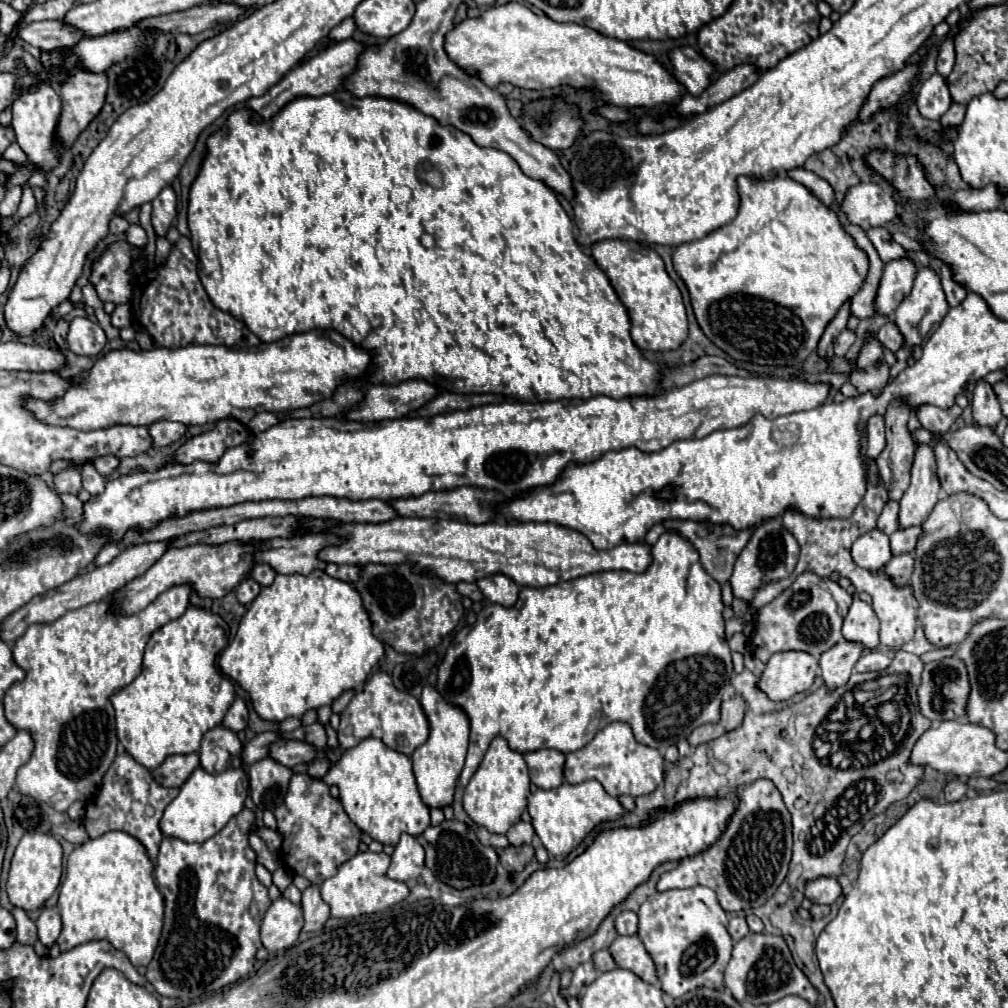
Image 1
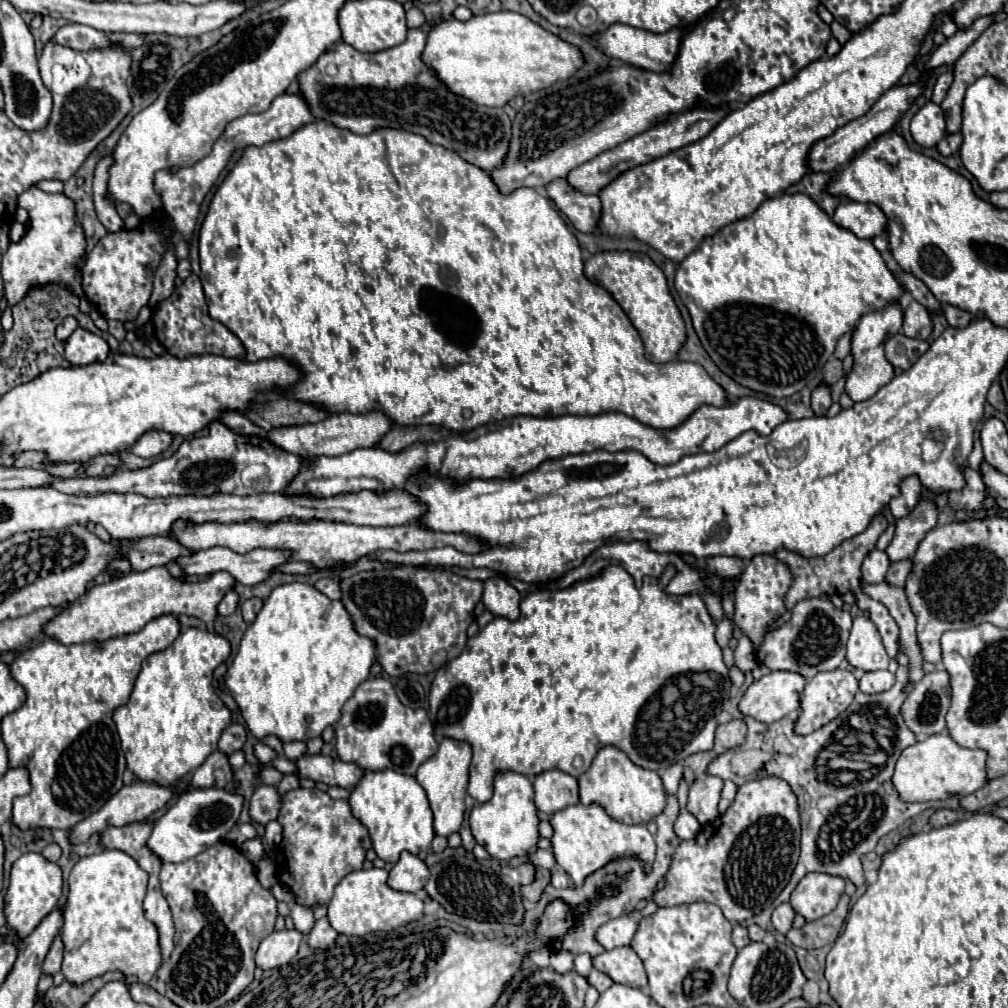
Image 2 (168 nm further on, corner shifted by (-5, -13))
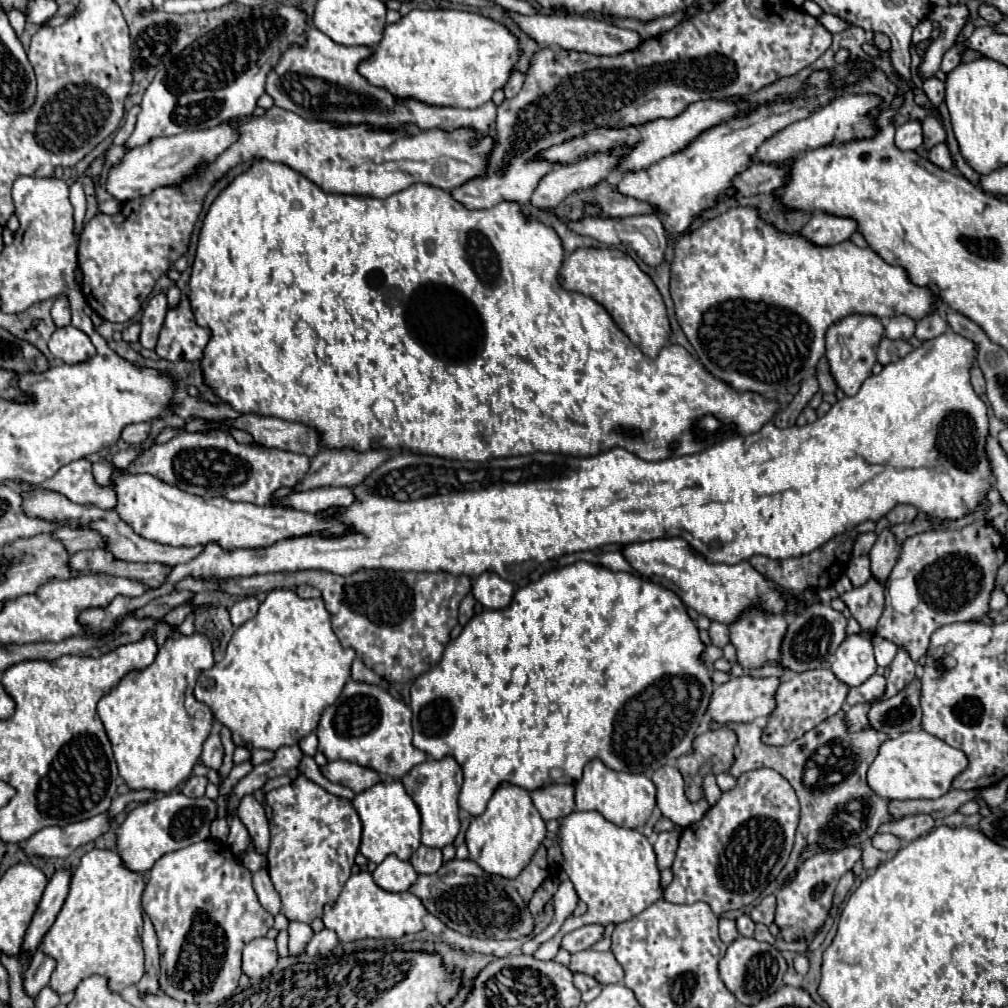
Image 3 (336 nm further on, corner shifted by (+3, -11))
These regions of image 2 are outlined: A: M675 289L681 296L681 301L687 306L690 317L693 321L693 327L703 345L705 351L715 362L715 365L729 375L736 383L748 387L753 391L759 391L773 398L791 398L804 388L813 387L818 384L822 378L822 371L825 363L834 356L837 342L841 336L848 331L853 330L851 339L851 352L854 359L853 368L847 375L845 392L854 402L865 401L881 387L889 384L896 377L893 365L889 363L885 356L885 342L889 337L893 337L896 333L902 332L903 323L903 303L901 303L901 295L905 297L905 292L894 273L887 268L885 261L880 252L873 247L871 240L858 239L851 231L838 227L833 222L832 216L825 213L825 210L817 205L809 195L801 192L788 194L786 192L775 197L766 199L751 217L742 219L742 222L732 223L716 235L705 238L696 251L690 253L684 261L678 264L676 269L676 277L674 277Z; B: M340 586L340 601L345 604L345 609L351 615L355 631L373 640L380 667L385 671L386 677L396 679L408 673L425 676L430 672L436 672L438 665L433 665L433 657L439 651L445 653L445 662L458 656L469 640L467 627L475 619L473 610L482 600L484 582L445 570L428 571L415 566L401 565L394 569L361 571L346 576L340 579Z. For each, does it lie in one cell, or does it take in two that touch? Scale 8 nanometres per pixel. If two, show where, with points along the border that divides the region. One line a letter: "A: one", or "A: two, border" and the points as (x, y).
A: two, border (900, 301), (890, 302), (881, 308), (863, 314), (853, 330)
B: one

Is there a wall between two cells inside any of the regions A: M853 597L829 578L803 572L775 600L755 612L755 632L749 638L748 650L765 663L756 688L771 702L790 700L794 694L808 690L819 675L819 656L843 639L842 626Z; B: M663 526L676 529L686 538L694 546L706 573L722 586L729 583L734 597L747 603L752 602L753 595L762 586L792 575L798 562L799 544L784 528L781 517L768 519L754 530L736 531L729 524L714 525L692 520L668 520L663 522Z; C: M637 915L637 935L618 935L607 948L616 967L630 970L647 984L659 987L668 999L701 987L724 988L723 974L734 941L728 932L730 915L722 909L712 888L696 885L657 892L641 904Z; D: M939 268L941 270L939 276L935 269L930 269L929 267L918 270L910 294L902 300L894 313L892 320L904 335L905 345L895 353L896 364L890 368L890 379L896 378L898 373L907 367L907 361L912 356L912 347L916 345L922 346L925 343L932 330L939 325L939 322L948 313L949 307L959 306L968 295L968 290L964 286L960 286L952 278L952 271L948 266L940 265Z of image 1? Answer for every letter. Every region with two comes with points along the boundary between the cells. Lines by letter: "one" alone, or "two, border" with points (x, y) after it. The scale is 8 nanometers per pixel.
A: two, border (818, 659), (805, 651), (787, 650), (774, 653), (764, 662)
B: two, border (753, 530), (733, 563), (729, 582)
C: two, border (637, 935), (655, 966), (655, 975), (659, 986)
D: two, border (939, 276), (943, 292), (948, 307)

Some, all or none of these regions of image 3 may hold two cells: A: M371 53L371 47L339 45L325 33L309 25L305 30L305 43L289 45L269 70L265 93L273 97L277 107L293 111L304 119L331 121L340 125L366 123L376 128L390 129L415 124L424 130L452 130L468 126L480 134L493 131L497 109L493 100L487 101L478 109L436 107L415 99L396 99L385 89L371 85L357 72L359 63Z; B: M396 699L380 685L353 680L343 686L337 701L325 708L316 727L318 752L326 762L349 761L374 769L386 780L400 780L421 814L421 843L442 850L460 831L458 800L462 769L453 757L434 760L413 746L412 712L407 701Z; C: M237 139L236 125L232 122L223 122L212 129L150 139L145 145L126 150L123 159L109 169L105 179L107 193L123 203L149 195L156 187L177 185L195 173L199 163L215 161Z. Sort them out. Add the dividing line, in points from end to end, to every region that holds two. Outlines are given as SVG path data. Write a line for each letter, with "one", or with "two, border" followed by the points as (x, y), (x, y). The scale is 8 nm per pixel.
A: one
B: two, border (428, 760), (416, 764), (399, 779)
C: one

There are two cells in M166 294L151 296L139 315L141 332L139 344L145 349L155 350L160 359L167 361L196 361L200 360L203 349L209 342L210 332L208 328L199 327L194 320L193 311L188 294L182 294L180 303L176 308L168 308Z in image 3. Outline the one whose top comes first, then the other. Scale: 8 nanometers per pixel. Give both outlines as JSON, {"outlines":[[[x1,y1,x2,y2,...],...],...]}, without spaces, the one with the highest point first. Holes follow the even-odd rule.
{"outlines":[[[166,294,151,296,139,315,141,332,139,344,145,349,155,350,163,322,167,316,168,304]],[[182,294,180,303,176,308,168,308,167,316,163,322,160,335,158,337,157,346,155,346,155,353,160,359,167,361,196,361,200,360,203,349,209,342,210,332,208,328,199,327,194,320,193,311,188,298,188,294]]]}

